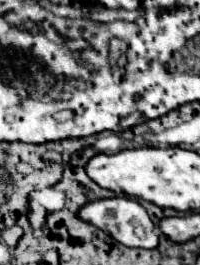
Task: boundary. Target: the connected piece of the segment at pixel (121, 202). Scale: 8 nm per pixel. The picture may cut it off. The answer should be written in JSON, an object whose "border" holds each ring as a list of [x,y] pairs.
{"border":[[[113,197],[113,199],[99,199],[93,203],[87,203],[79,217],[87,223],[93,223],[95,227],[109,233],[115,241],[127,245],[127,247],[143,247],[143,249],[155,249],[159,245],[159,229],[153,225],[151,217],[147,215],[145,207],[129,197]]]}

